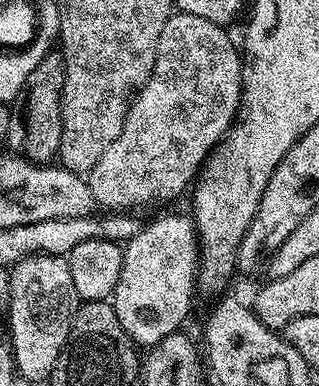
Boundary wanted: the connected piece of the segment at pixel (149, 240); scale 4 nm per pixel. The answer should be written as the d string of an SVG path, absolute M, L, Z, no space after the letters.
M180 213L156 217L141 227L123 250L122 275L118 275L118 287L110 300L129 339L137 346L151 347L177 332L192 309L192 289L194 293L200 267L196 222Z

